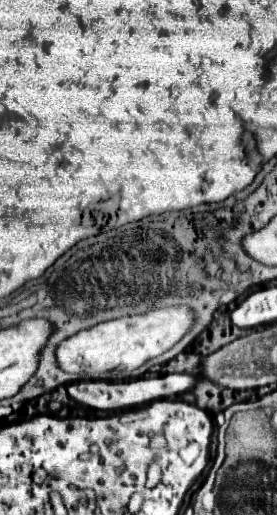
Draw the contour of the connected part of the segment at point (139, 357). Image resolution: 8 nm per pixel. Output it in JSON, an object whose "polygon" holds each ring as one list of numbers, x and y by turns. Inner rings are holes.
{"polygon":[[170,306,152,310,142,316,124,316,116,320,108,320,102,324,96,324,92,328,80,330,74,336,62,340,56,348,56,360,58,368,70,374,92,374,92,372,130,372,140,368,146,360,156,358,170,350,194,324,194,314,190,308,182,306]]}

